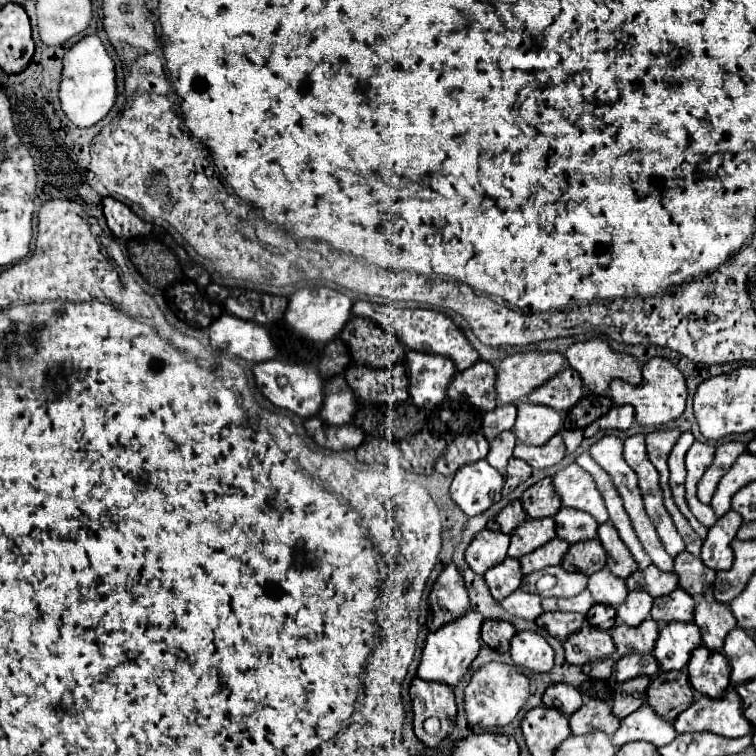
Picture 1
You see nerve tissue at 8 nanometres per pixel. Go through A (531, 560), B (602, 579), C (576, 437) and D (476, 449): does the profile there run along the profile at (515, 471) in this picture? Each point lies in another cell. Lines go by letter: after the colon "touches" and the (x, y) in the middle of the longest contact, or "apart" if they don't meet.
A: apart
B: apart
C: apart
D: apart

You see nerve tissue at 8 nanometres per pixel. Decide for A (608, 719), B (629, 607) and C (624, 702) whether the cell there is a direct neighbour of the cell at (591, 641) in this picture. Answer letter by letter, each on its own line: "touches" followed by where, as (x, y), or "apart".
A: apart
B: apart
C: apart

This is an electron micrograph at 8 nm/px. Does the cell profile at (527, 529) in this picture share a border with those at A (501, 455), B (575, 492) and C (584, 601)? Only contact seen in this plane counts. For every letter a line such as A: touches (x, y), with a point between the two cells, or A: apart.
A: apart
B: apart
C: apart

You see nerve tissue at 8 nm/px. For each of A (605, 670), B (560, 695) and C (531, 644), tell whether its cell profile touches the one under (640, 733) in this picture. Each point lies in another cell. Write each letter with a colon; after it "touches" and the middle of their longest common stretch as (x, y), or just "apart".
A: apart
B: apart
C: apart

